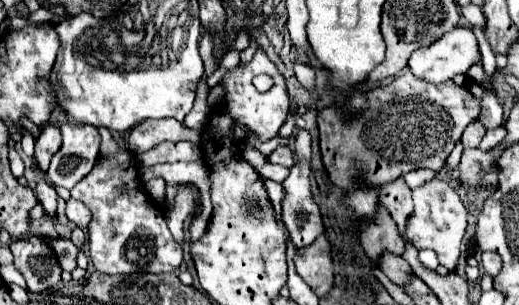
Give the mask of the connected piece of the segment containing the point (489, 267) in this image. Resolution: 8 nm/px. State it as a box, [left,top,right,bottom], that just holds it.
[482,252,500,278]

